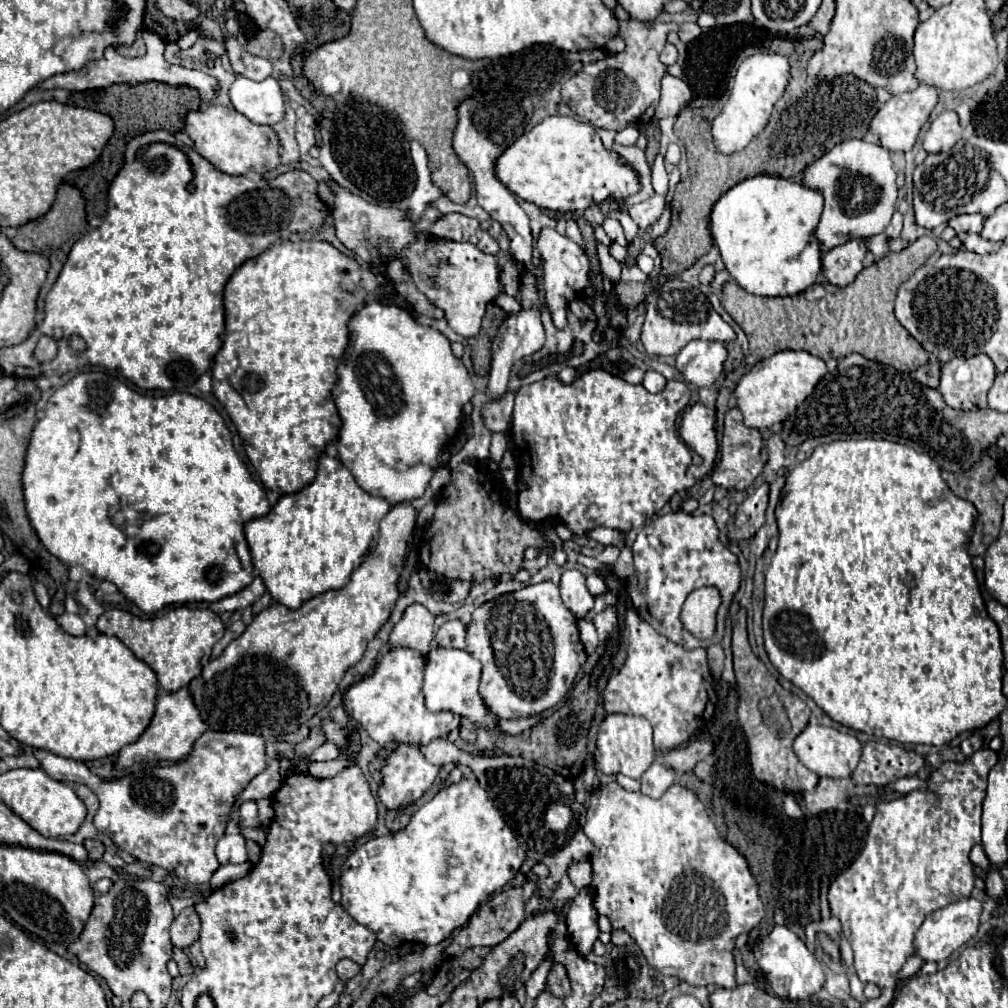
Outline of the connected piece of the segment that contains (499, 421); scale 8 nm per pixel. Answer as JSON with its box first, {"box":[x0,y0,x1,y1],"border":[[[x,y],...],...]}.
{"box":[482,392,515,432],"border":[[[506,392],[502,396],[502,400],[490,400],[482,414],[484,414],[484,424],[488,430],[492,432],[508,432],[510,422],[512,422],[512,406],[515,399],[514,392]]]}

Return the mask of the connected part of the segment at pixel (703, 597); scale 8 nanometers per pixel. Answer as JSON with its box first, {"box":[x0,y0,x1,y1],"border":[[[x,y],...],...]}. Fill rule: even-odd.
{"box":[680,586,720,638],"border":[[[704,586],[690,592],[680,612],[684,628],[696,638],[712,638],[716,632],[716,612],[720,602],[720,592],[716,592],[716,588]]]}

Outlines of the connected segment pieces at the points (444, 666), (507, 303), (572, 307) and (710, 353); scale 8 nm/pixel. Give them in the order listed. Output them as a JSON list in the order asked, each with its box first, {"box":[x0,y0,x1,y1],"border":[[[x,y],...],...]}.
[{"box":[424,648,500,732],"border":[[[434,648],[426,656],[426,674],[424,674],[424,698],[426,708],[430,712],[454,712],[458,716],[468,718],[478,728],[488,728],[500,732],[500,726],[496,720],[488,718],[488,708],[478,694],[478,682],[480,682],[480,662],[472,658],[466,650],[454,650],[454,648]]]},{"box":[494,294,520,312],"border":[[[500,294],[494,302],[496,302],[500,308],[504,308],[506,312],[516,312],[516,310],[520,310],[520,304],[516,302],[516,298],[512,298],[512,296],[508,296],[508,294]]]},{"box":[569,300,596,321],"border":[[[574,300],[569,304],[569,310],[580,320],[593,321],[596,316],[592,308],[581,300]]]},{"box":[676,340,728,388],"border":[[[692,340],[676,356],[676,370],[684,380],[698,388],[712,386],[722,374],[726,354],[728,352],[722,342]]]}]

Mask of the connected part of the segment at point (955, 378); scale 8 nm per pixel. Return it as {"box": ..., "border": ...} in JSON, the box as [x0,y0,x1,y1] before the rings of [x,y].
{"box":[938,354,996,410],"border":[[[984,354],[972,358],[954,358],[942,364],[938,392],[946,404],[958,410],[986,408],[986,394],[994,382],[996,368]]]}

